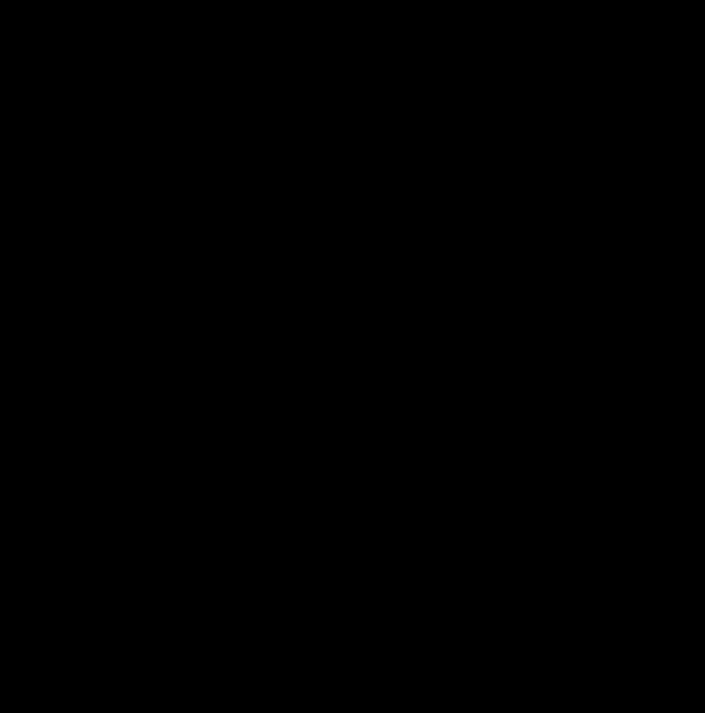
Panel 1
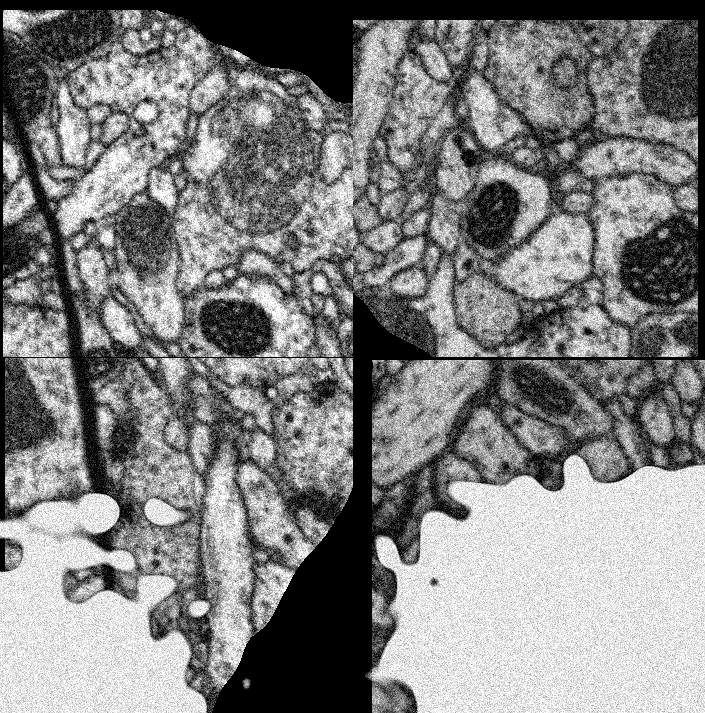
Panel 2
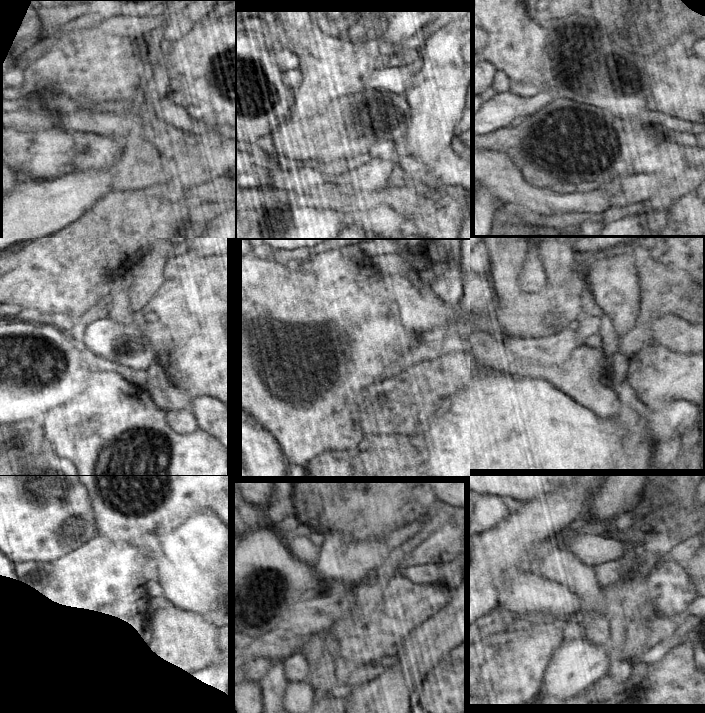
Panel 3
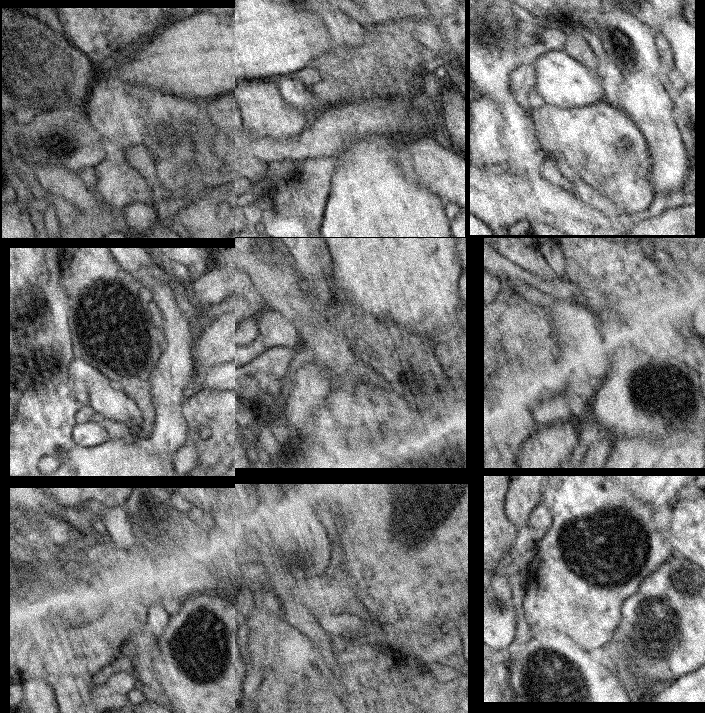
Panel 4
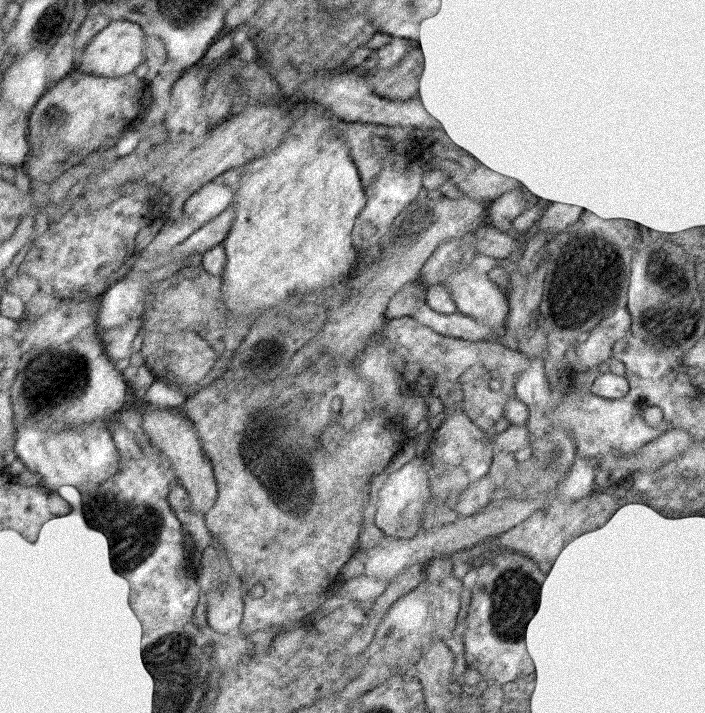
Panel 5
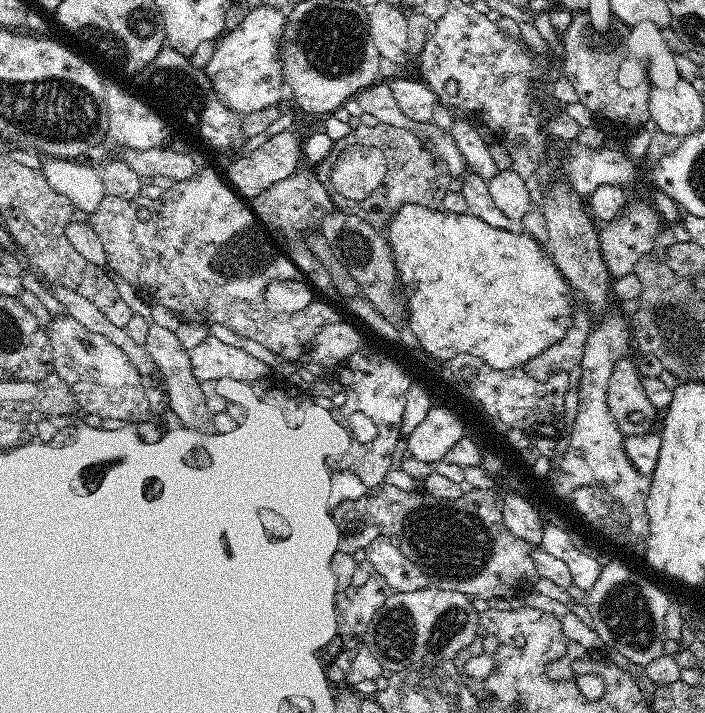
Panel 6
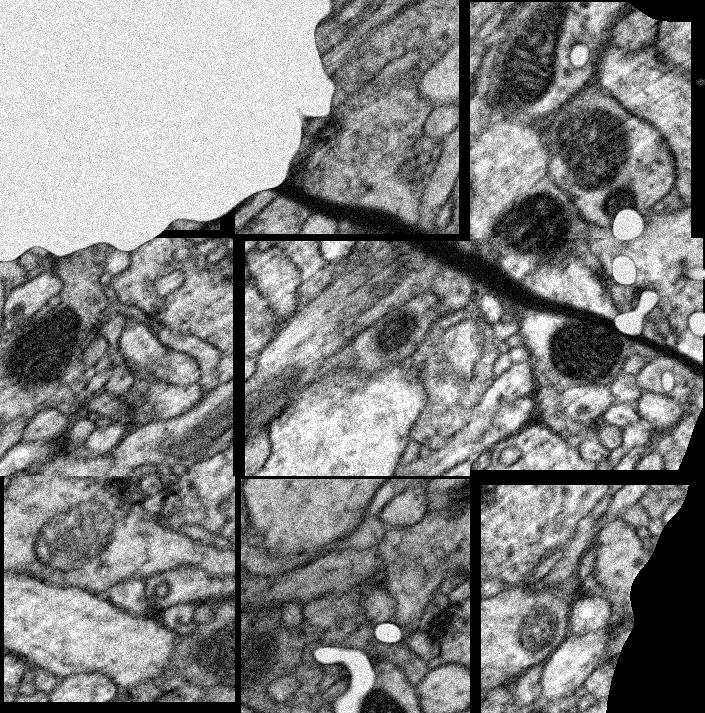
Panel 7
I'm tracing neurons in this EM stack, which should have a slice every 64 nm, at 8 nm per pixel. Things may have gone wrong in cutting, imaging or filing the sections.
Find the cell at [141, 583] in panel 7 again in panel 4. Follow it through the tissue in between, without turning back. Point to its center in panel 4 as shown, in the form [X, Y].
[223, 113]

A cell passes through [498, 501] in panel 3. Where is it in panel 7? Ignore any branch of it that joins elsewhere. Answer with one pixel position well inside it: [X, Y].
[409, 506]

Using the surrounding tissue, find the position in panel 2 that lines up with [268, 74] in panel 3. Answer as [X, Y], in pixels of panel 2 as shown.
[233, 300]

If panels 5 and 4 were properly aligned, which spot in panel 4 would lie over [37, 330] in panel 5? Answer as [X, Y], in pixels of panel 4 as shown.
[681, 348]

